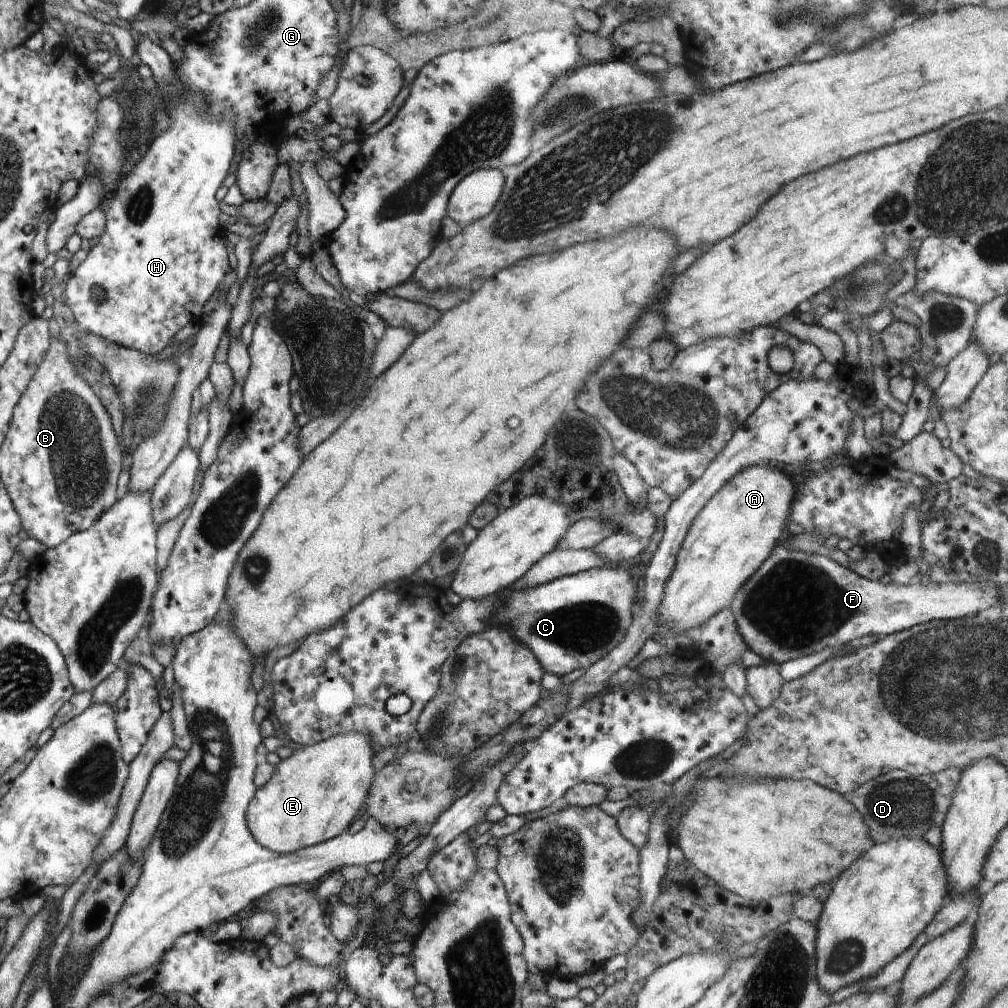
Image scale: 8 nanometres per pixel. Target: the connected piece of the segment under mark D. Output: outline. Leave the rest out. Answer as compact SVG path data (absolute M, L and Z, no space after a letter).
M947 768L936 774L916 777L904 770L890 770L865 782L846 796L860 814L874 843L885 843L892 838L923 838L927 830L942 826L946 820L961 770Z

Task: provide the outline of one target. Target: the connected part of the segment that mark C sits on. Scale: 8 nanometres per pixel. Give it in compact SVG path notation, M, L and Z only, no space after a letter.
M606 566L582 571L572 576L564 576L526 590L506 592L508 600L498 610L498 616L490 625L502 625L524 646L534 652L545 672L564 677L573 670L590 668L610 650L614 650L626 636L632 624L636 608L637 581L631 572L622 566Z

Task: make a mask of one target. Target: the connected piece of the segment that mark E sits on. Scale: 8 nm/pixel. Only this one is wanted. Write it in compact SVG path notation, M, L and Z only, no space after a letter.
M343 732L318 744L303 747L278 762L271 780L256 789L255 798L246 809L246 826L254 840L276 854L294 854L302 848L322 844L348 831L350 824L362 815L362 806L366 804L372 786L375 752L366 732Z

